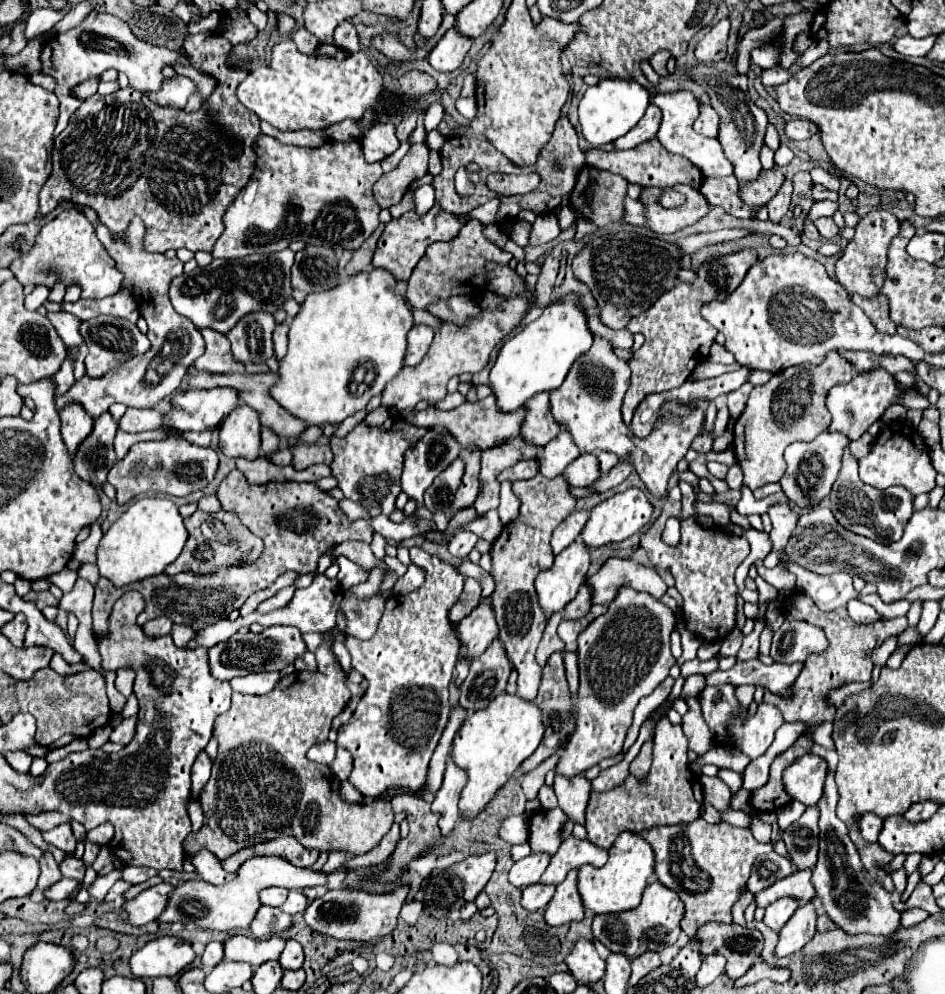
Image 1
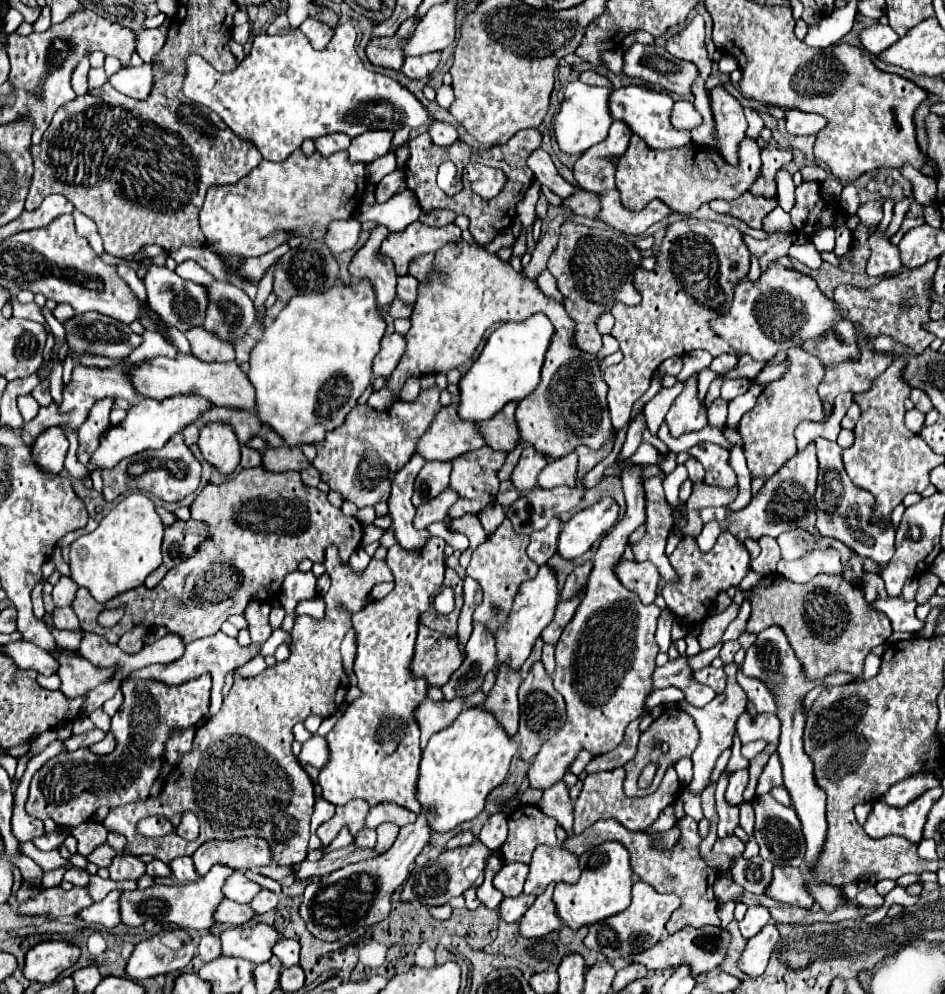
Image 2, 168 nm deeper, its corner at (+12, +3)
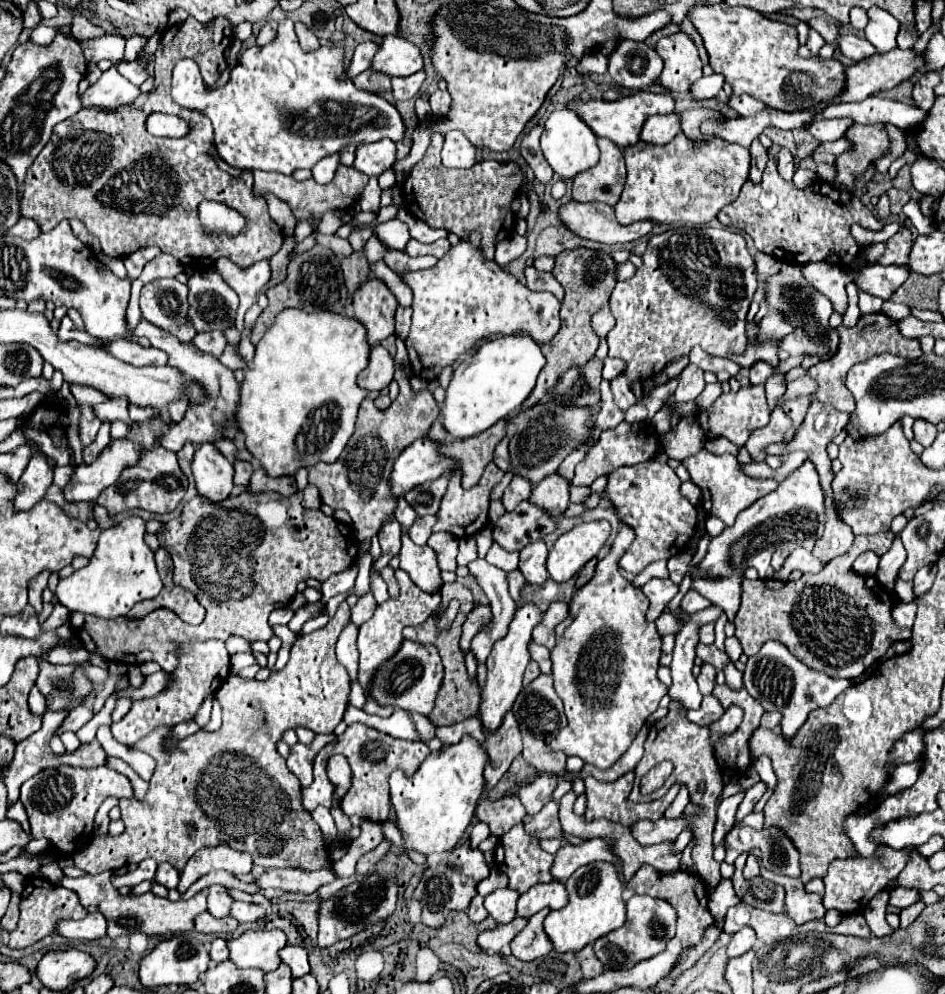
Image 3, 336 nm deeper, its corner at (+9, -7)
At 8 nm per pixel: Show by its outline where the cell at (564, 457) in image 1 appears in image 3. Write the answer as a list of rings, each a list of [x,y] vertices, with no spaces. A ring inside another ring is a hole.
[[[515,474],[513,480],[511,480],[511,484],[507,486],[503,498],[501,498],[503,508],[505,508],[507,512],[511,512],[519,502],[523,502],[525,498],[529,498],[529,494],[531,494],[531,484],[529,484],[529,480],[525,480],[525,478],[521,478],[519,474]]]

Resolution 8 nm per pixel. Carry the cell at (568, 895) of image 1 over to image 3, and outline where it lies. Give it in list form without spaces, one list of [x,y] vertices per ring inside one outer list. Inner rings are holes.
[[[549,910],[537,912],[533,918],[529,918],[527,926],[511,940],[511,944],[509,944],[511,954],[517,960],[533,962],[541,956],[547,956],[553,950],[547,934],[543,932],[543,920],[545,920],[547,914],[549,914]]]

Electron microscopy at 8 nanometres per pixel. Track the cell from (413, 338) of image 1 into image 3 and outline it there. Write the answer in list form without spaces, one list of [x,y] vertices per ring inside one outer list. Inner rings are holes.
[[[375,346],[369,354],[369,364],[367,370],[357,376],[357,382],[363,390],[369,392],[379,392],[389,386],[393,380],[393,358],[383,346]]]

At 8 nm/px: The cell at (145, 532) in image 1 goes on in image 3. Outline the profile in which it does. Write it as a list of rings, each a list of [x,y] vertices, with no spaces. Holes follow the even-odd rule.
[[[129,516],[113,528],[107,528],[99,536],[97,550],[89,564],[69,578],[61,578],[55,590],[55,598],[69,612],[93,614],[99,618],[125,616],[137,602],[155,598],[161,592],[161,578],[157,574],[155,558],[143,540],[145,520]]]

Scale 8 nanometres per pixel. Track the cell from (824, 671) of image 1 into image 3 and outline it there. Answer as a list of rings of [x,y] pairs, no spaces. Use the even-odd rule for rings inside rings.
[[[889,530],[885,534],[871,534],[871,536],[857,536],[857,542],[849,548],[847,554],[831,560],[821,572],[817,574],[803,574],[797,582],[779,582],[779,580],[743,580],[743,596],[741,596],[741,608],[735,616],[735,636],[739,638],[743,646],[743,654],[753,656],[759,652],[763,642],[777,640],[789,648],[789,652],[799,658],[803,664],[807,664],[813,670],[825,672],[831,678],[857,678],[861,676],[869,666],[873,666],[879,658],[885,656],[889,646],[897,640],[909,640],[911,630],[909,628],[897,628],[893,622],[891,610],[893,600],[885,600],[885,596],[891,596],[877,580],[875,576],[861,576],[851,570],[851,564],[855,558],[865,552],[873,550],[877,556],[883,556],[895,540],[895,534]]]

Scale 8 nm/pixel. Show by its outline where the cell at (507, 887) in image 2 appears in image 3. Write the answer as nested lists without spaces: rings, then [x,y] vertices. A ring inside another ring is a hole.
[[[503,888],[503,890],[495,890],[485,898],[485,908],[489,912],[489,916],[497,922],[497,924],[507,924],[513,920],[515,916],[515,904],[517,904],[517,890],[511,888]]]

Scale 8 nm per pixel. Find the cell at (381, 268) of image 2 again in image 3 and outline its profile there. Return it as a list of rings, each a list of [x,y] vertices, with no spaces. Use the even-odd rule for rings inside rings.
[[[377,278],[367,280],[353,294],[353,318],[367,330],[369,346],[377,346],[395,332],[395,308],[397,300],[391,290]]]

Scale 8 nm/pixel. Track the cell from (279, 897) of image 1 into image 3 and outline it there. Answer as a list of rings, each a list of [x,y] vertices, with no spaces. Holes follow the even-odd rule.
[[[209,886],[209,896],[207,896],[207,912],[215,918],[225,918],[229,914],[231,898],[227,894],[227,888],[223,886]]]

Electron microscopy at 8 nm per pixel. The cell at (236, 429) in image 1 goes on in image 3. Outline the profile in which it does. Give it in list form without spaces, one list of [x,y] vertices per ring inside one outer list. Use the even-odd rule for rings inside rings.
[[[209,442],[197,446],[191,470],[199,496],[205,496],[211,502],[221,502],[231,494],[233,464],[225,460]]]

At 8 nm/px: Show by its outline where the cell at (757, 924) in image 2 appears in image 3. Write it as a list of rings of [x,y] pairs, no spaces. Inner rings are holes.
[[[743,928],[731,936],[731,940],[727,944],[727,956],[737,958],[737,956],[745,954],[747,950],[751,950],[755,946],[755,942],[757,942],[757,938],[755,938],[753,928]]]

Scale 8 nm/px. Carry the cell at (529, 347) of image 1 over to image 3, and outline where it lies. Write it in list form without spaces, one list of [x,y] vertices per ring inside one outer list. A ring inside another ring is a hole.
[[[527,334],[503,336],[485,342],[473,356],[465,358],[451,376],[439,418],[443,428],[457,440],[477,436],[497,420],[511,416],[535,388],[535,380],[545,366],[541,348]]]

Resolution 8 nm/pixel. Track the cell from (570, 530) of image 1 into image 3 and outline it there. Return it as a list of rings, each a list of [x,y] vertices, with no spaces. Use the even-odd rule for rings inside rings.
[[[537,540],[519,552],[519,572],[523,574],[527,584],[541,586],[549,578],[547,568],[545,568],[547,554],[549,550],[543,540]]]

